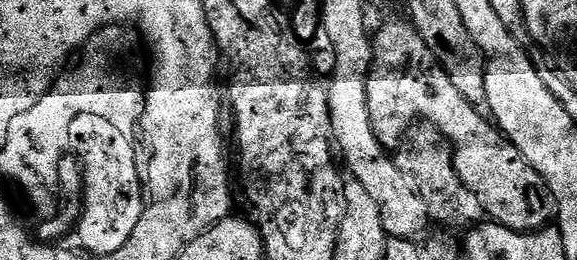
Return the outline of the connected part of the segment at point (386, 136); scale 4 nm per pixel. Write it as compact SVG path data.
M403 20L386 22L377 33L375 30L372 37L372 69L368 72L366 99L370 107L370 123L374 127L374 135L378 135L378 143L392 151L417 122L436 126L452 146L454 167L465 190L476 196L477 203L492 216L489 218L495 224L505 225L519 233L535 233L537 229L545 228L551 222L548 220L553 220L554 202L552 190L545 183L544 177L538 175L534 167L530 167L522 151L518 151L518 147L514 147L514 143L508 140L477 106L462 99L454 83L450 83L450 75L446 75L443 67L436 62L435 55L430 51L430 47L426 47L422 35L418 35L411 20Z

